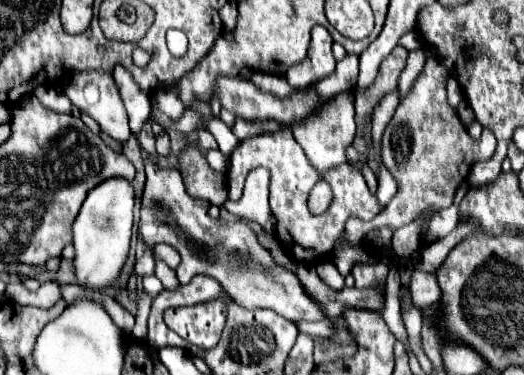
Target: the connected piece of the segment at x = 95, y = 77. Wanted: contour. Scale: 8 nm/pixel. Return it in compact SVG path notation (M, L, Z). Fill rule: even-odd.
M74 72L64 80L62 90L76 108L80 108L88 116L92 116L100 124L102 132L106 132L120 144L124 144L132 136L132 132L128 128L128 116L126 116L126 110L122 106L120 94L118 94L118 86L108 72Z

